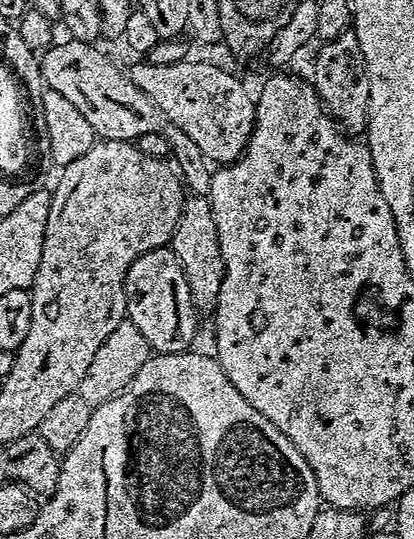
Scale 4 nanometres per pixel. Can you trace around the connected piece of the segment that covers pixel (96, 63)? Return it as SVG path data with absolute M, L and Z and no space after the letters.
M71 38L65 41L65 44L56 42L43 49L39 57L45 85L58 90L62 98L67 98L78 109L78 114L90 122L100 140L136 142L140 136L151 132L164 136L171 158L180 163L178 172L185 189L192 194L206 194L210 190L214 168L206 154L198 150L198 142L182 134L178 126L169 122L162 110L158 110L158 106L154 106L154 102L150 102L150 98L146 98L138 86L134 86L131 75L125 69L123 72L106 53L99 52L95 43L87 44Z

